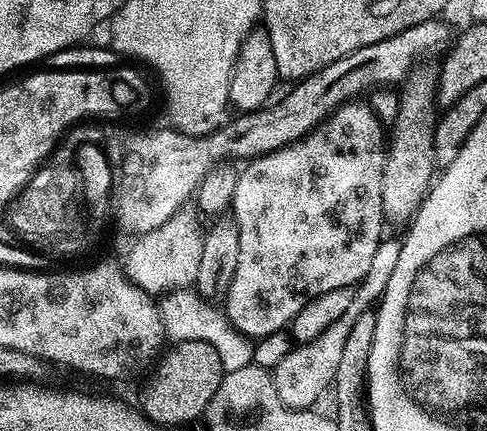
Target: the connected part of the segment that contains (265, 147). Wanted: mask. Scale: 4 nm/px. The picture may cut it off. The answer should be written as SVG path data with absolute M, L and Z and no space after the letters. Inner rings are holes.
M434 18L427 22L419 22L419 26L411 26L383 42L375 42L375 46L363 46L363 50L355 50L355 54L347 54L347 58L339 58L339 62L331 62L323 70L306 76L304 80L296 81L293 88L281 101L270 103L258 112L242 112L226 119L220 128L205 136L189 136L178 132L172 127L157 128L154 132L133 132L125 140L125 145L112 153L113 172L112 192L116 195L114 204L115 224L125 232L133 232L134 237L163 226L176 212L182 211L185 204L194 199L197 188L207 178L210 171L218 164L226 162L248 162L258 156L266 156L288 144L294 144L305 137L313 128L318 128L341 104L348 104L372 93L374 90L385 90L390 86L401 86L409 79L411 73L418 67L420 60L428 56L440 57L450 47L449 28L444 19Z

